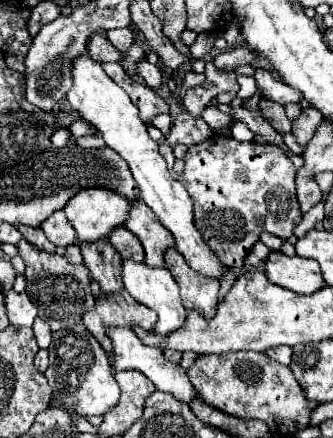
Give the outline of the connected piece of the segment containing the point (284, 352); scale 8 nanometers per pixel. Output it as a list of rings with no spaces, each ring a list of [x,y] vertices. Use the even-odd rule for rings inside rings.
[[[276,346],[276,348],[266,350],[266,354],[272,360],[276,360],[276,362],[280,362],[284,366],[290,366],[290,360],[292,360],[292,348],[290,346]]]

